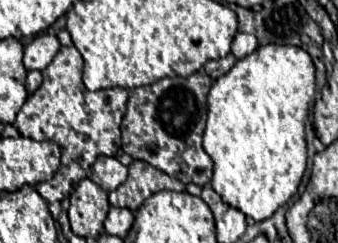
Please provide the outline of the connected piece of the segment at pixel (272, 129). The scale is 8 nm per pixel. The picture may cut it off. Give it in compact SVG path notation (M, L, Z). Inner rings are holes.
M266 44L238 60L232 70L214 80L208 94L208 124L204 130L204 150L214 160L212 188L222 200L242 210L252 220L270 218L298 190L307 165L305 124L314 102L316 82L310 54L298 46Z

